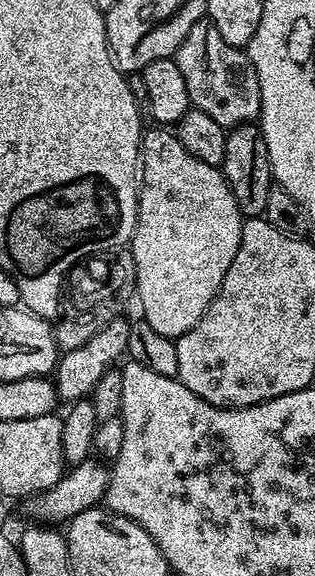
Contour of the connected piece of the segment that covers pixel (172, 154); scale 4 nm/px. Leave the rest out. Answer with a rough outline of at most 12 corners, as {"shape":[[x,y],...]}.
{"shape":[[170,129],[141,143],[129,249],[142,321],[180,338],[245,216]]}

